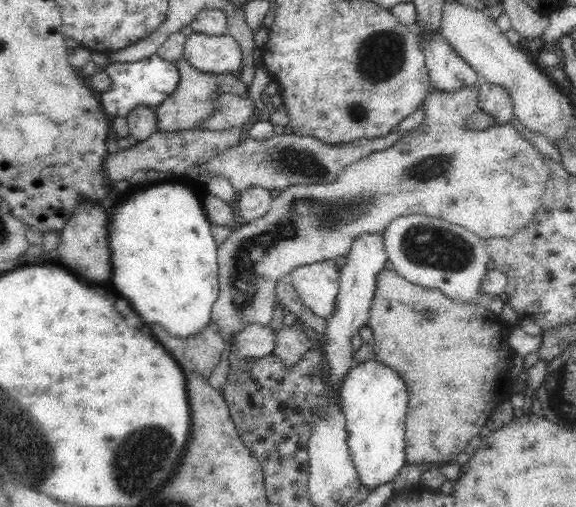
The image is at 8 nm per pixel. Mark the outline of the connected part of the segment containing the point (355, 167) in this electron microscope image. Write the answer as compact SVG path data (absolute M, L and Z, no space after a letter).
M471 84L471 86L463 86L459 90L453 90L452 92L445 92L444 90L431 89L429 98L425 98L420 105L424 111L424 117L419 127L415 130L405 132L404 136L391 147L386 148L381 152L374 152L357 162L347 166L339 173L339 176L331 182L331 184L314 184L314 185L291 185L289 188L282 190L279 196L272 200L271 208L261 216L259 219L252 220L240 225L239 228L232 231L229 238L221 246L218 246L217 262L218 262L218 285L219 294L213 303L211 316L212 321L218 326L219 332L223 335L223 338L228 341L233 332L243 330L245 327L251 324L262 324L267 326L271 322L273 316L273 308L275 308L276 298L276 286L285 275L293 272L298 266L310 265L313 263L326 262L339 262L346 256L351 248L355 238L361 235L375 234L387 228L396 218L420 214L420 215L432 215L439 219L447 221L453 225L459 225L469 232L476 234L479 238L490 239L499 237L508 237L515 234L517 231L524 229L531 221L534 220L534 214L539 209L545 206L543 198L547 194L547 186L550 180L550 168L546 163L543 155L538 149L530 143L530 140L524 138L518 130L510 125L494 125L487 128L485 131L471 130L471 127L467 125L467 121L470 120L470 116L479 109L478 96L480 91L480 84Z

